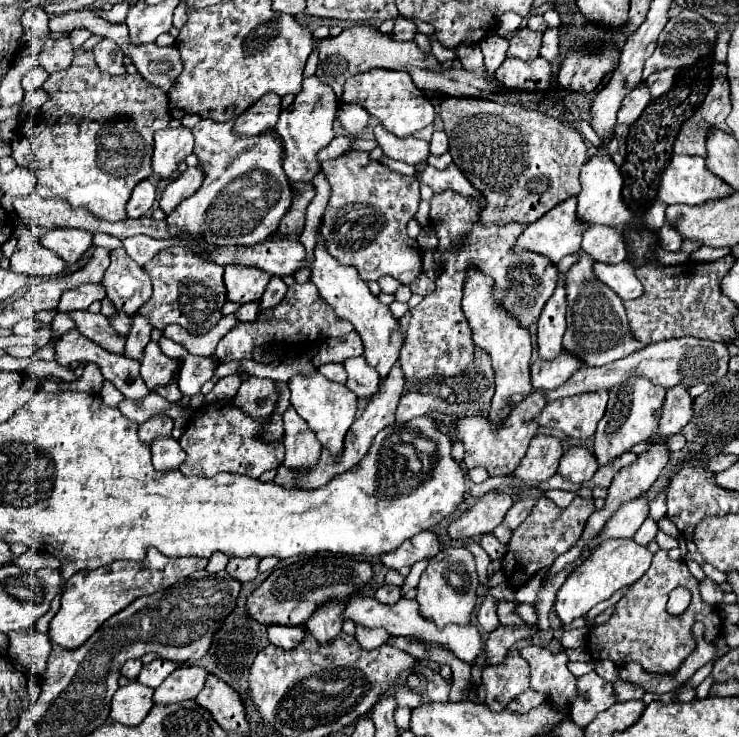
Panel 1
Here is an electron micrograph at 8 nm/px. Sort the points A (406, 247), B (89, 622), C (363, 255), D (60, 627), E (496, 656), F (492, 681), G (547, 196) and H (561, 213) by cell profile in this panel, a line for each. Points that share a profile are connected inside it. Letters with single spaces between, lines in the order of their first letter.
A C
B D
E
F
G
H

